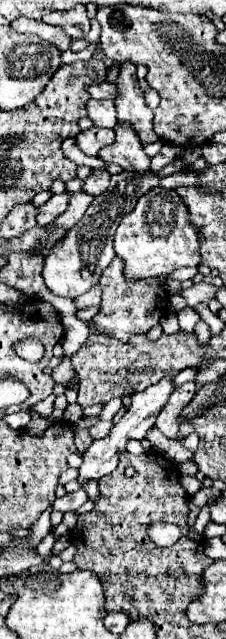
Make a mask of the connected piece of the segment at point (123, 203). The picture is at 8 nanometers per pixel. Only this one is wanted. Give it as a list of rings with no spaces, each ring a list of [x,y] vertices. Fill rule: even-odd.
[[[122,171],[118,175],[112,175],[108,191],[104,191],[104,195],[98,195],[88,207],[88,211],[84,213],[84,217],[80,219],[80,223],[70,227],[68,235],[64,235],[64,239],[60,239],[60,243],[56,243],[52,251],[48,251],[44,271],[42,271],[44,285],[54,295],[70,297],[70,299],[76,299],[84,295],[86,291],[90,291],[90,287],[100,281],[102,271],[108,267],[108,263],[116,255],[112,249],[112,237],[118,227],[118,219],[130,213],[136,201],[152,187],[158,187],[160,181],[162,177],[154,171],[144,171],[144,173]]]

